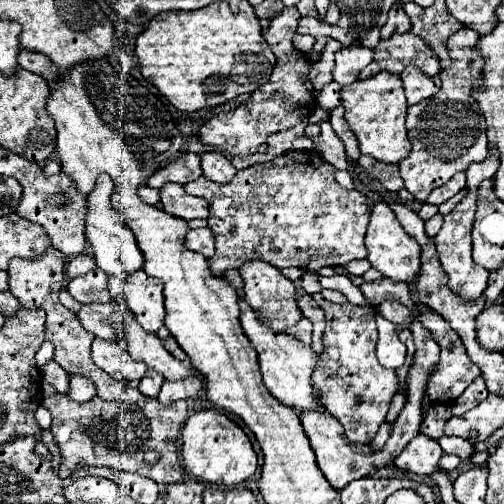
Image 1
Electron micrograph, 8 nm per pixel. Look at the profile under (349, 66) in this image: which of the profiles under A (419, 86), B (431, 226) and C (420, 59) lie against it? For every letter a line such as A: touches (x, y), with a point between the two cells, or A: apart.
A: apart
B: apart
C: touches (367, 65)

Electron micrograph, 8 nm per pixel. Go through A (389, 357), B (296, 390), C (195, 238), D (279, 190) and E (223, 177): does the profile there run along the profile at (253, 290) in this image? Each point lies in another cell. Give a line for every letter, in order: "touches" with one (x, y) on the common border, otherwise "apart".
A: apart
B: touches (261, 319)
C: apart
D: touches (261, 260)
E: apart

